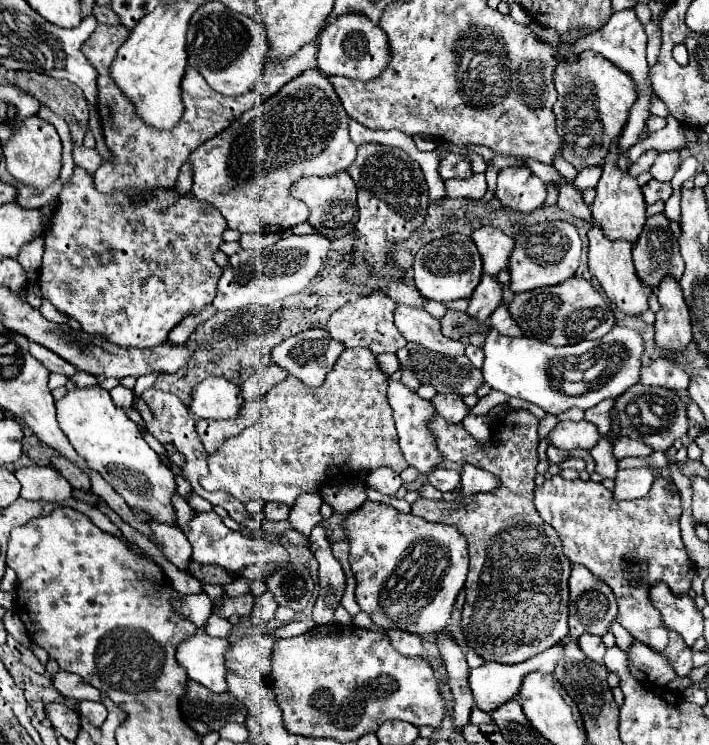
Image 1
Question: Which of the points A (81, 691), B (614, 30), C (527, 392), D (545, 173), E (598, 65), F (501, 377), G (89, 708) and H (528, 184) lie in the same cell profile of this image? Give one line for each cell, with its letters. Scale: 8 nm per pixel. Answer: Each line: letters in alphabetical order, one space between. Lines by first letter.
A
B
C F
D
E
G
H

